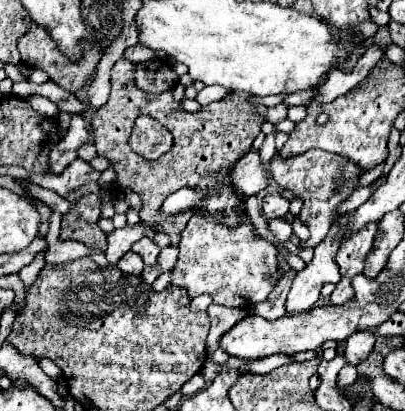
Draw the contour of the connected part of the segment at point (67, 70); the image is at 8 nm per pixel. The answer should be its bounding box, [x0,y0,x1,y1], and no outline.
[19,26,101,92]

